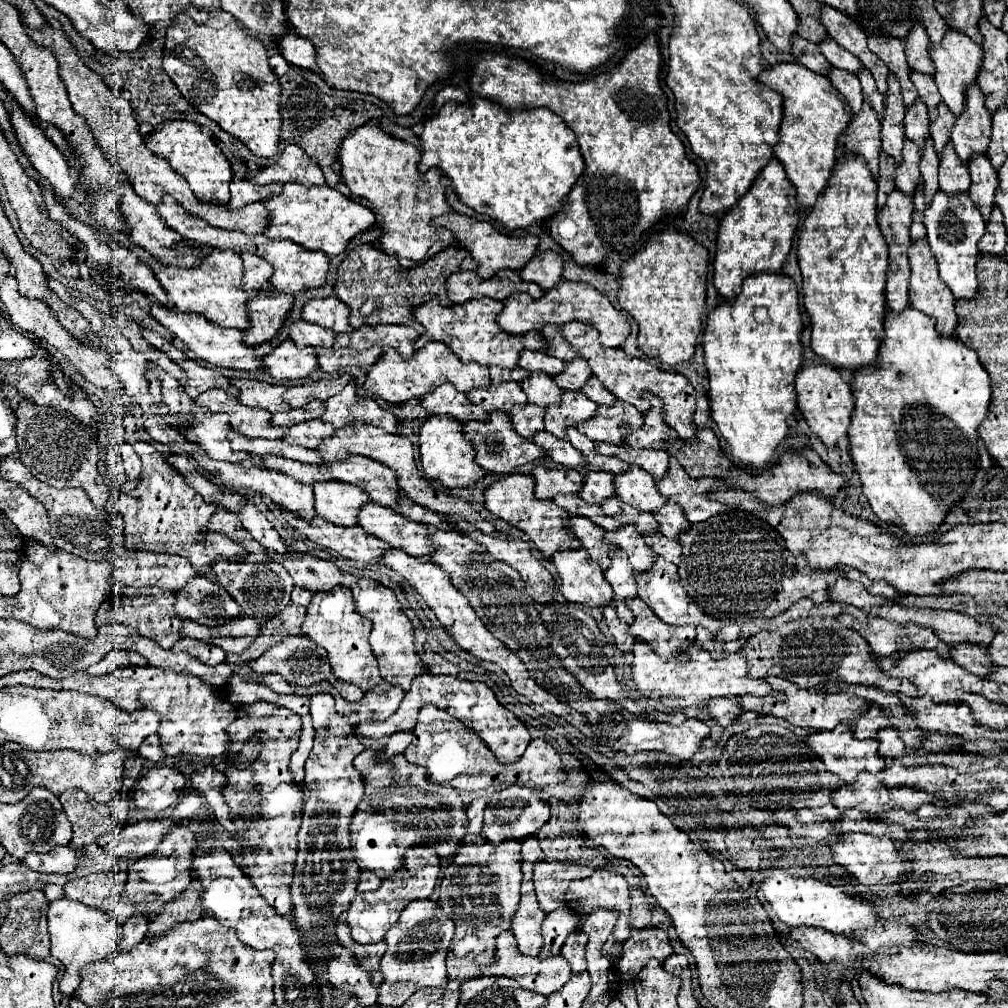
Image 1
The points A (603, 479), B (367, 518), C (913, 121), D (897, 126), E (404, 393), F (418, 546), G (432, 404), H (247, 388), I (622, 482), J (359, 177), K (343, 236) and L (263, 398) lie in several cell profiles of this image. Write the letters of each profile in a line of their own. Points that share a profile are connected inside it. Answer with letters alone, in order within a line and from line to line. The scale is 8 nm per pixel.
A
B F
C
D
E
G
H L
I
J
K

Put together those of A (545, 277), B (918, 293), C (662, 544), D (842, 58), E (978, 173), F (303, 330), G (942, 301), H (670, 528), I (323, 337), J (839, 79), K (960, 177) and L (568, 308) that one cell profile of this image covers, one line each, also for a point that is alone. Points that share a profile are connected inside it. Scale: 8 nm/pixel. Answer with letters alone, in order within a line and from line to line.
A
B G
C
D
E
F I
H
J
K
L

